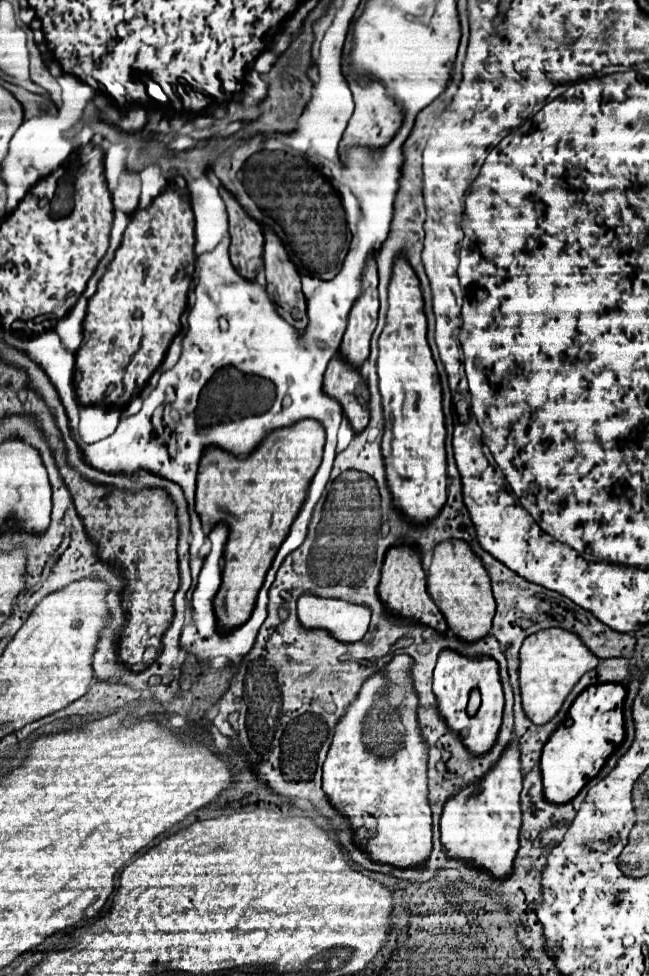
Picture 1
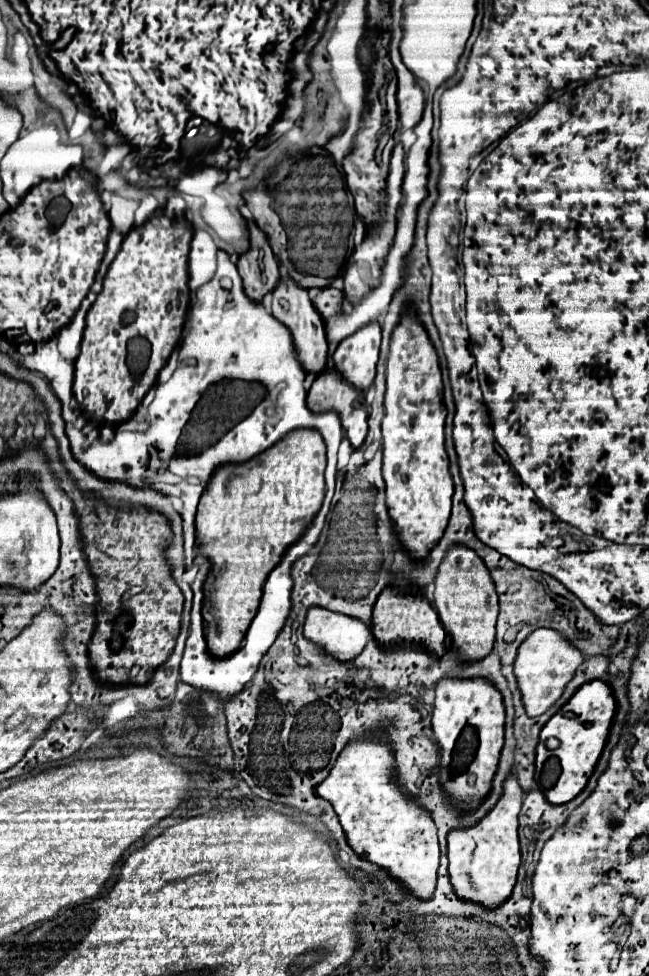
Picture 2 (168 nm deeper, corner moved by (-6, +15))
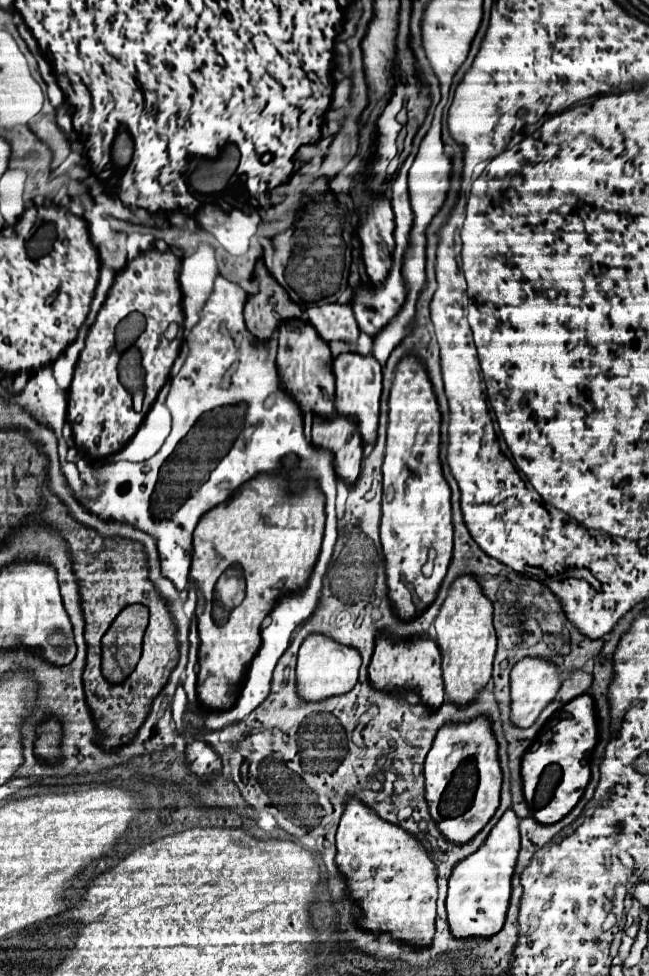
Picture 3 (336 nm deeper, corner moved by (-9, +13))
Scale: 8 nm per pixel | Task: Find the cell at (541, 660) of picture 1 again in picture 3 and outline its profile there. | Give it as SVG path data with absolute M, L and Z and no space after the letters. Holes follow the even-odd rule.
M523 657L511 669L511 721L517 727L531 727L541 711L555 699L561 687L559 667L543 657Z

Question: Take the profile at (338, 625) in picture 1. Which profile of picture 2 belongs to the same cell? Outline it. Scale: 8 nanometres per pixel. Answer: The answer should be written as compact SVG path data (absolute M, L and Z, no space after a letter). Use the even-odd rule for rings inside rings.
M312 607L304 623L304 637L316 643L328 657L350 663L372 639L370 625L342 613L332 613L322 607Z

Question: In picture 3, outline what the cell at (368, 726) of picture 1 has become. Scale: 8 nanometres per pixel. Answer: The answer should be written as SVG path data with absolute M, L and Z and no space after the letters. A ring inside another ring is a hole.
M351 795L345 803L345 811L337 829L337 859L339 871L347 877L349 891L353 899L363 909L361 927L371 931L391 931L395 939L413 945L431 945L435 933L435 903L437 903L437 867L427 851L427 847L413 837L409 831L397 823L389 823L377 815L377 811L365 805L361 799ZM357 859L359 867L353 869L351 863Z

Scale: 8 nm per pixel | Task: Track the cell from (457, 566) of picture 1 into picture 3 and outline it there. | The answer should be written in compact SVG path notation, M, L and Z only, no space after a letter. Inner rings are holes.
M473 573L459 575L451 583L449 593L435 619L435 629L443 657L441 665L447 697L459 705L469 703L471 699L475 699L475 691L489 683L497 647L497 635L493 627L493 603L487 599Z

